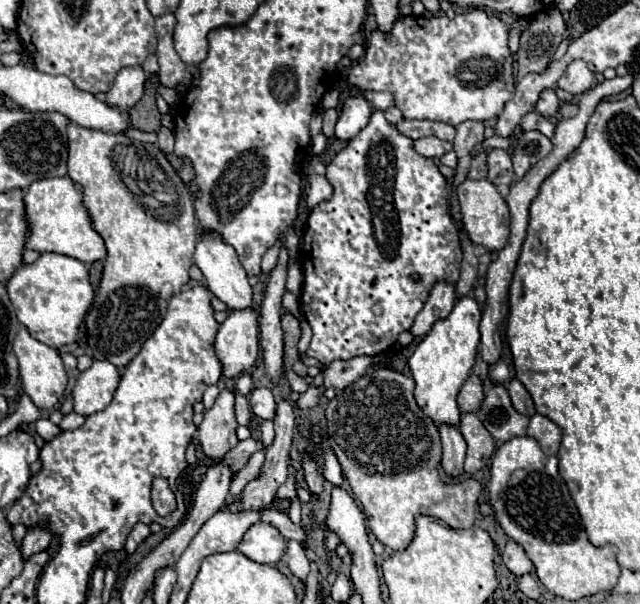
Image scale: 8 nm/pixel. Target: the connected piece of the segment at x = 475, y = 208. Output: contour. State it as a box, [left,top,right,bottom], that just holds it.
[456,178,510,250]

